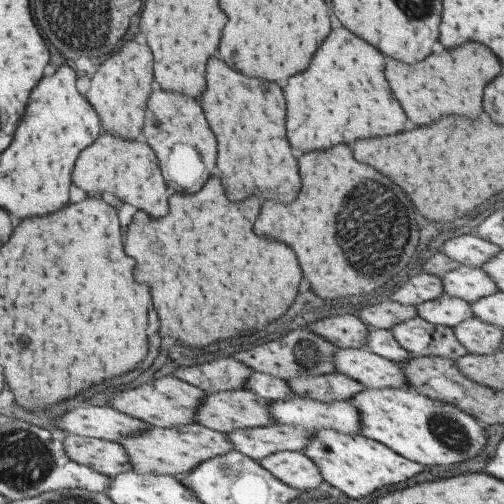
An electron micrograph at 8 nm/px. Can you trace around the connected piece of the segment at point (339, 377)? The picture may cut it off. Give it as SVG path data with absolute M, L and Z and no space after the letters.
M340 372L305 376L286 381L298 397L320 402L348 401L366 390L357 380Z

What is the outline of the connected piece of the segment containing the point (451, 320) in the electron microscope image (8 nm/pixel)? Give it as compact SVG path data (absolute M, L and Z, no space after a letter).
M448 294L416 306L418 316L435 325L455 328L475 316L471 303Z

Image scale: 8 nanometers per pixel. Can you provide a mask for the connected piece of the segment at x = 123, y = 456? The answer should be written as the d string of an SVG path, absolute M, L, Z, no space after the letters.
M70 434L65 438L63 445L72 460L108 477L133 470L126 449L118 442Z

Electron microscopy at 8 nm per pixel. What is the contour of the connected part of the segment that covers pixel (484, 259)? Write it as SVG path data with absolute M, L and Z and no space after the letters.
M480 235L460 236L444 244L443 253L461 265L481 267L493 259L502 249L492 241L484 240Z

